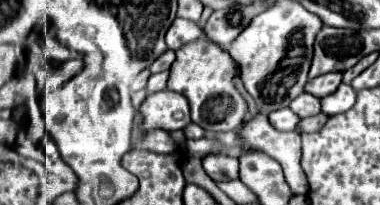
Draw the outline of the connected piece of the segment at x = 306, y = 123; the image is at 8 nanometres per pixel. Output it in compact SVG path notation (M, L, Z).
M324 113L314 115L314 117L306 117L306 119L300 121L298 131L300 131L300 133L314 133L314 131L320 131L320 127L326 123L326 119L328 119L328 115L324 115Z

